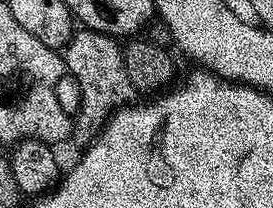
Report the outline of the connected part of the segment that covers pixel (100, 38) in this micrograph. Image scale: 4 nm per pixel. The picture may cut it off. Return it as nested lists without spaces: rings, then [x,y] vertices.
[[[86,28],[76,29],[63,47],[63,64],[69,78],[79,85],[79,115],[73,118],[73,134],[83,144],[90,143],[102,131],[108,118],[132,101],[133,87],[126,75],[122,45],[110,34]]]

